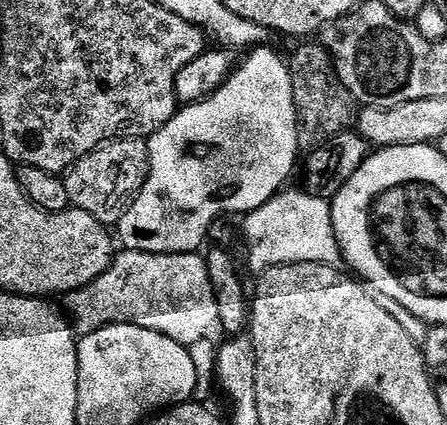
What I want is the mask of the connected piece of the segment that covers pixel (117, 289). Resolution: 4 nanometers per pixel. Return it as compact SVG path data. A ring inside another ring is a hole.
M132 249L120 252L100 277L93 279L93 283L89 283L80 289L74 289L73 292L66 294L65 301L67 301L67 309L65 305L66 316L69 318L74 332L79 335L101 331L101 327L109 327L110 325L136 325L137 327L145 327L149 331L157 331L161 335L165 335L182 345L191 346L193 343L197 343L198 340L210 338L214 334L213 331L216 332L219 329L219 312L217 311L217 299L213 295L213 283L209 283L207 262L198 252L142 253L141 251L133 251Z

